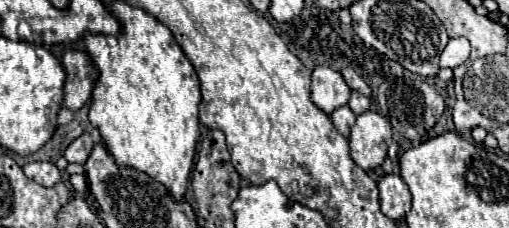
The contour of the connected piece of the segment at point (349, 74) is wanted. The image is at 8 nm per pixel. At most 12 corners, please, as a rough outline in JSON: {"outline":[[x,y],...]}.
{"outline":[[344,68],[346,84],[352,90],[372,96],[370,88],[352,68]]}

